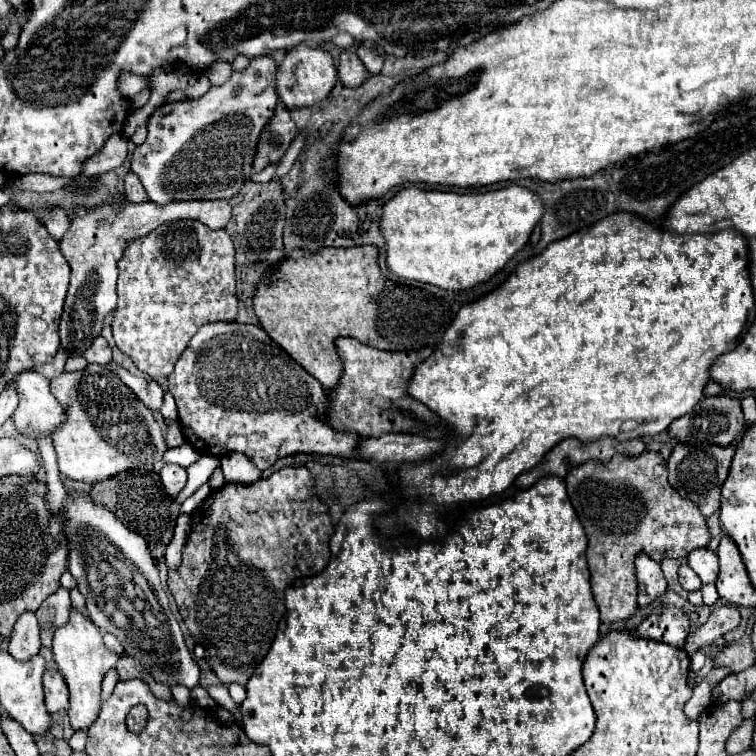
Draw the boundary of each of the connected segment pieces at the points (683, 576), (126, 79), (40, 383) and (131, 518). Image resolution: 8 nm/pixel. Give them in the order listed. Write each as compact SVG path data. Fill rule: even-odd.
M684 563L680 567L680 585L686 589L686 591L698 591L702 587L702 581L698 579L698 575L690 569L688 563Z
M124 73L122 79L120 79L120 89L126 97L134 97L136 93L144 91L144 89L150 89L150 77L138 77L134 73Z
M24 371L18 375L20 403L12 413L14 427L20 435L36 439L40 435L52 435L52 431L66 421L66 409L50 393L48 379L36 371Z
M140 471L118 473L116 477L112 477L108 481L92 485L90 497L92 497L94 503L106 505L106 509L114 511L116 517L128 529L134 529L134 533L146 537L146 541L150 545L150 553L152 553L156 565L158 565L158 561L164 559L164 551L166 551L166 547L168 547L168 543L172 539L176 519L180 515L180 503L172 505L172 497L162 489L158 473L150 473L150 475L142 475Z

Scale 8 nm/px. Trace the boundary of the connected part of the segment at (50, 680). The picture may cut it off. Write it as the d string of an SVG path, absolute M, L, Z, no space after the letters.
M50 669L44 673L44 693L46 693L46 707L50 713L68 709L68 685L60 671Z

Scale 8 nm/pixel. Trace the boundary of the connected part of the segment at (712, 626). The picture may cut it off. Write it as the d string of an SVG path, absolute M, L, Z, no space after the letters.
M716 607L710 613L708 621L700 629L696 629L688 635L688 639L684 643L684 651L688 655L692 655L692 653L716 643L724 633L736 629L738 623L740 623L740 613L736 607Z

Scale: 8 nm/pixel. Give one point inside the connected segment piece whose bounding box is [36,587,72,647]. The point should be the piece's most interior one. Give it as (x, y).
(53, 613)

